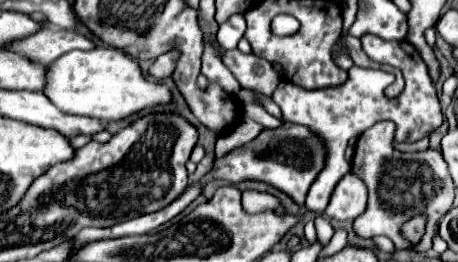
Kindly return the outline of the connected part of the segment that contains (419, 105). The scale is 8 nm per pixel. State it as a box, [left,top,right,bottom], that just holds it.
[272,35,442,213]

